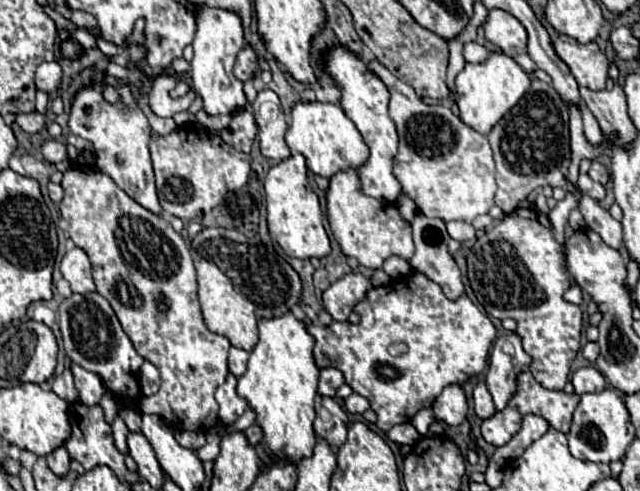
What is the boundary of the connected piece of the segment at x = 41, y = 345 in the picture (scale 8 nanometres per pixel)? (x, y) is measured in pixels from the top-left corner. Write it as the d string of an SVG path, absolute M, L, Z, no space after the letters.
M30 320L30 328L36 334L34 356L28 360L24 370L24 382L42 384L52 378L57 365L58 344L52 330L46 324Z

